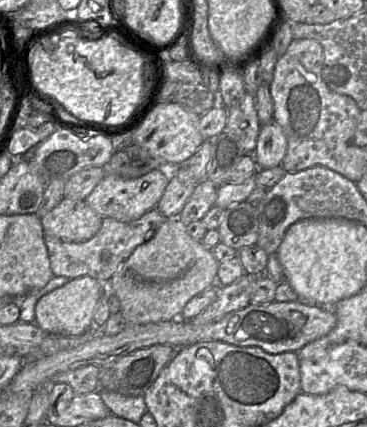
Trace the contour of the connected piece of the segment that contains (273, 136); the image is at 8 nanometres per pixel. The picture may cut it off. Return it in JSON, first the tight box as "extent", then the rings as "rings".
{"extent":[253,120,287,169],"rings":[[[272,120],[261,126],[253,157],[259,169],[281,165],[287,151],[287,139],[281,126]]]}

